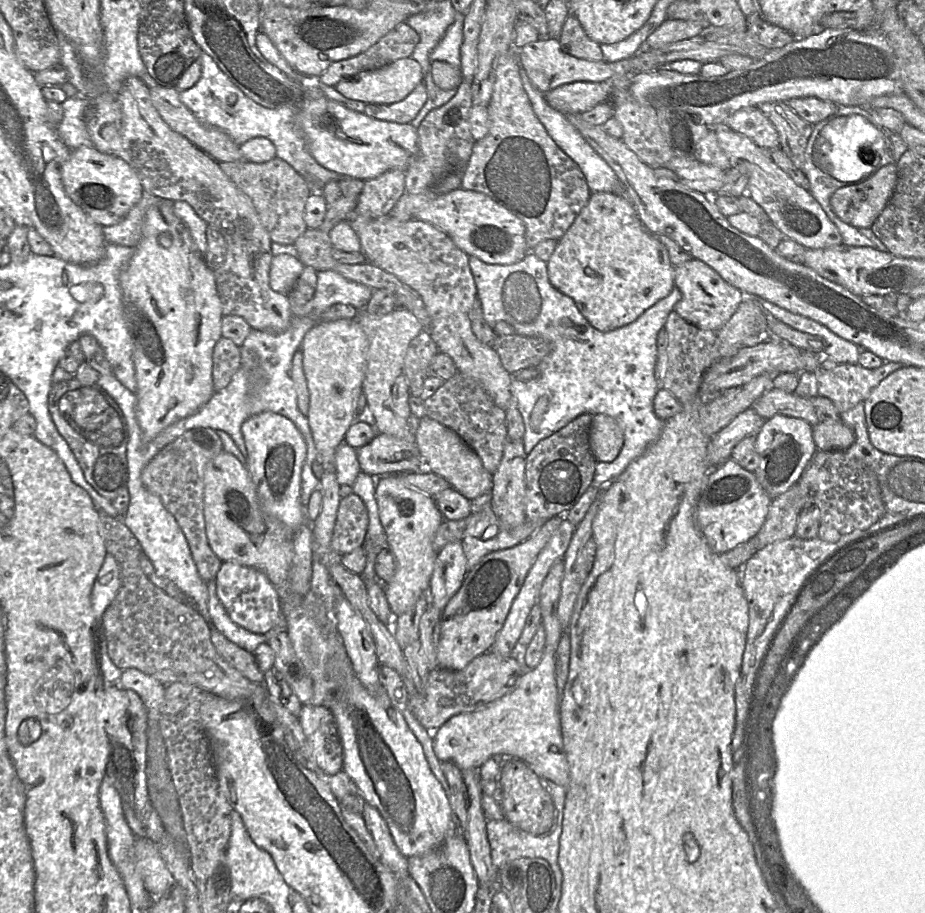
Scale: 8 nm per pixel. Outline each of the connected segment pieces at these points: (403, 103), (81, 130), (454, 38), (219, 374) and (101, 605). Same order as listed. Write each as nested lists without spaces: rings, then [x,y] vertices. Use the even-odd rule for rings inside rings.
[[[420,83],[403,100],[391,104],[366,104],[364,114],[372,118],[399,124],[410,123],[427,100],[424,83]]]
[[[80,96],[67,97],[61,105],[63,107],[63,118],[57,125],[57,132],[63,142],[70,149],[92,146],[84,121],[85,100]]]
[[[456,12],[454,22],[448,27],[445,34],[430,53],[430,60],[443,61],[451,64],[458,70],[461,67],[460,46],[462,43],[464,15]]]
[[[220,338],[213,350],[212,378],[214,391],[226,388],[241,365],[240,346],[228,338]]]
[[[106,554],[90,594],[92,610],[97,621],[101,622],[106,608],[114,600],[120,585],[118,564],[113,556]]]

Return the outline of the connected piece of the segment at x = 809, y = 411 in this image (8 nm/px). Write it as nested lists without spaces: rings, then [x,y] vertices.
[[[770,388],[751,407],[765,420],[780,414],[801,418],[812,426],[820,422],[811,399],[794,392]]]

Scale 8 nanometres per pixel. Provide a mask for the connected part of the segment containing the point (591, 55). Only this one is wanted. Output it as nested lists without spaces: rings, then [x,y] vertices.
[[[572,13],[566,18],[558,40],[562,50],[576,58],[604,61],[600,44],[587,36],[579,20]]]

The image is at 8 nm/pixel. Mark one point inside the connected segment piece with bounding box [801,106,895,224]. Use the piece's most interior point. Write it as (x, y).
(849, 145)

